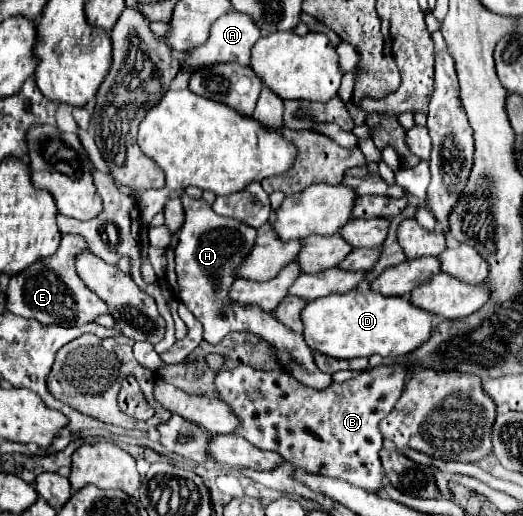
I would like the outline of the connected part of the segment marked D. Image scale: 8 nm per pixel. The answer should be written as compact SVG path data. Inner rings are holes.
M371 289L357 293L341 293L341 295L329 295L323 299L309 301L305 309L301 311L301 321L303 321L303 337L305 343L313 353L321 353L327 357L335 359L355 359L355 357L371 357L371 355L381 355L381 357L401 357L417 349L421 343L425 343L433 331L433 315L411 305L407 297L383 297L381 293L375 293Z

